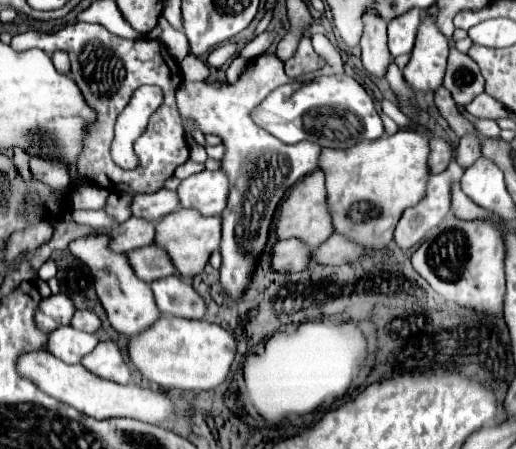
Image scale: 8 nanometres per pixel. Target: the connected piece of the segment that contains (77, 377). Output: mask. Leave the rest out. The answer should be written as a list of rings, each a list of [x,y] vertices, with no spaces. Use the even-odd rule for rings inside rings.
[[[29,352],[19,358],[17,370],[21,376],[29,378],[35,382],[45,394],[57,398],[63,404],[73,406],[75,410],[95,418],[95,420],[105,420],[113,416],[125,416],[125,418],[135,418],[141,422],[157,424],[163,428],[169,428],[171,422],[177,418],[177,406],[171,402],[171,398],[165,392],[155,392],[149,388],[141,388],[137,384],[127,384],[121,386],[111,380],[103,380],[95,374],[91,374],[83,364],[69,366],[63,360],[55,358],[51,352]]]

